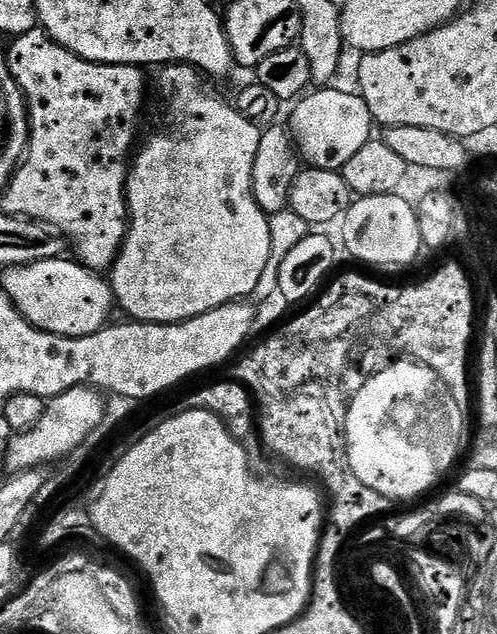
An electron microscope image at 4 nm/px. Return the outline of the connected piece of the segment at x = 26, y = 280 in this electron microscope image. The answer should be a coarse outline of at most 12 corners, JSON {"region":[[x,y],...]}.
{"region":[[75,259],[3,269],[2,290],[35,328],[89,336],[112,285]]}

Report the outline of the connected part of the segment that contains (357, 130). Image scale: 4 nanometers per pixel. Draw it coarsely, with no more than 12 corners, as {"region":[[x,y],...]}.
{"region":[[324,86],[297,99],[292,143],[340,172],[373,139],[360,95]]}

